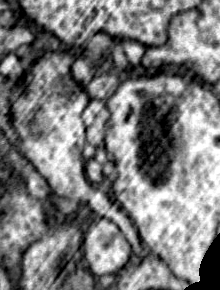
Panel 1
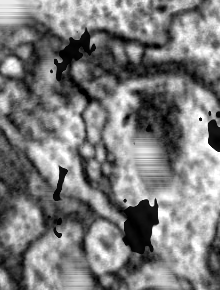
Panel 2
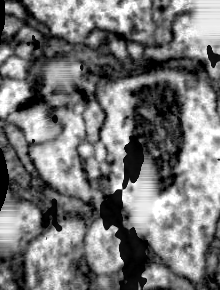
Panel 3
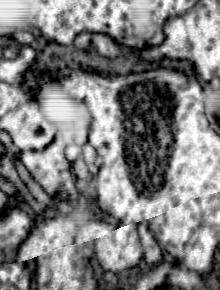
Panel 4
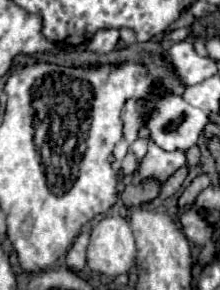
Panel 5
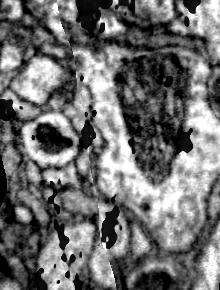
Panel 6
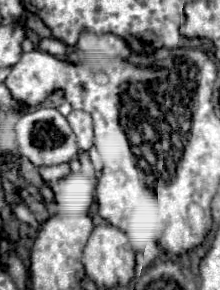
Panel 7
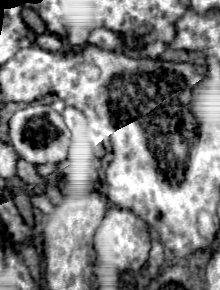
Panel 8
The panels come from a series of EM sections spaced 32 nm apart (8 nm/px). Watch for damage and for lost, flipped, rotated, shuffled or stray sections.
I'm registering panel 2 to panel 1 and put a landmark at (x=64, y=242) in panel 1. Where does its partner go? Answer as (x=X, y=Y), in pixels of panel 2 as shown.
(x=64, y=242)

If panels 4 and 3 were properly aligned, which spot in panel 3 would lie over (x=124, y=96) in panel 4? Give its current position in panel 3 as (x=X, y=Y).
(x=134, y=93)

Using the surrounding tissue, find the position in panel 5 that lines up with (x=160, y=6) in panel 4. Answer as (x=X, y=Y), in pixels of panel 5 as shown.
(x=49, y=3)

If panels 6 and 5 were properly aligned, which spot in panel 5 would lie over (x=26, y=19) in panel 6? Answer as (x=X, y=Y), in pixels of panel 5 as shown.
(x=198, y=4)

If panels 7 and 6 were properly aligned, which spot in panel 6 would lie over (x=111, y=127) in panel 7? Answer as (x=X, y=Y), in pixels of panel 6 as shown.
(x=108, y=102)

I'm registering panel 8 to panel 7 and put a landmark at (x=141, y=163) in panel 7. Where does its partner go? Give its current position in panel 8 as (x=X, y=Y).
(x=152, y=147)

